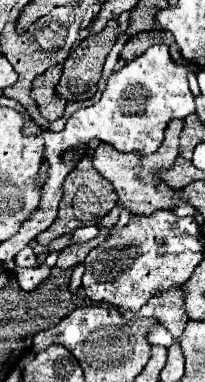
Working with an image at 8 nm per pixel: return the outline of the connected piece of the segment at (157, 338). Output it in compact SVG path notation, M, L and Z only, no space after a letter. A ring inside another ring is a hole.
M152 327L150 333L148 333L148 343L150 343L150 345L164 345L164 347L170 347L172 335L170 335L164 327Z

